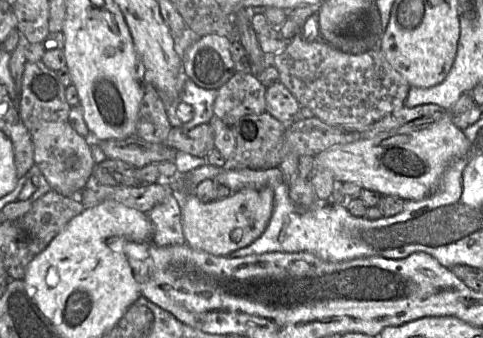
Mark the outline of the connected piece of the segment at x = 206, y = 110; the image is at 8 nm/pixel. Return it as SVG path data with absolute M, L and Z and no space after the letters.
M186 79L180 100L193 108L193 117L187 123L182 123L182 129L190 130L200 124L208 123L213 117L216 117L213 113L216 96L216 89L202 88L192 80Z

